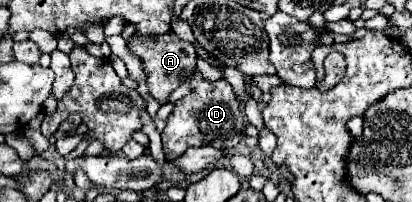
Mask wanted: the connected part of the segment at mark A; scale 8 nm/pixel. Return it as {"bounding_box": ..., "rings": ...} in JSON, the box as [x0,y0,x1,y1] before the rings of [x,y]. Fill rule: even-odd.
{"bounding_box":[128,32,196,104],"rings":[[[138,32],[128,40],[128,48],[134,56],[140,58],[142,70],[146,74],[146,84],[150,96],[158,100],[158,104],[166,104],[168,96],[182,84],[182,80],[188,74],[196,72],[196,52],[194,46],[186,40],[180,40],[174,32],[168,32],[164,36],[140,36]]]}

